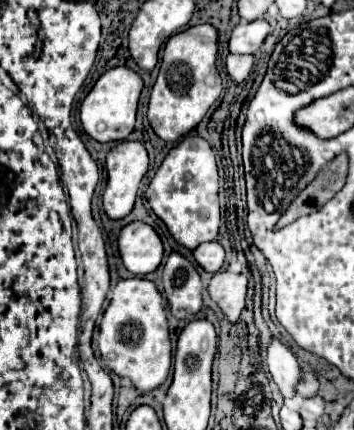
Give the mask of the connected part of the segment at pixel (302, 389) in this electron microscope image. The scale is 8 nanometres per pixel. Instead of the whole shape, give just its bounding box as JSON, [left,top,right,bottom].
[296,372,318,398]

